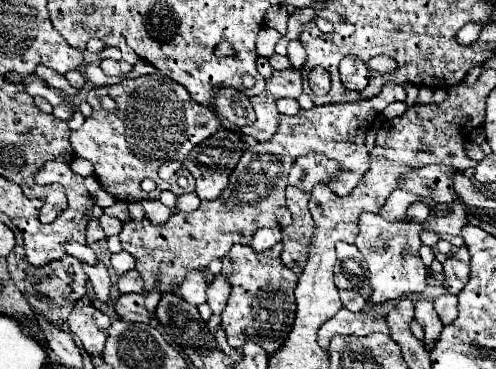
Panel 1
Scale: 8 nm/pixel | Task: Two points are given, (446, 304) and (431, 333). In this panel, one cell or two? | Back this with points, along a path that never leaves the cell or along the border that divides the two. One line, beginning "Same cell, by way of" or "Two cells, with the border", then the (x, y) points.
Two cells, with the border (433, 302), (433, 307), (435, 308), (435, 311), (437, 312), (437, 315), (439, 316), (439, 319), (441, 320), (441, 323), (444, 326)

